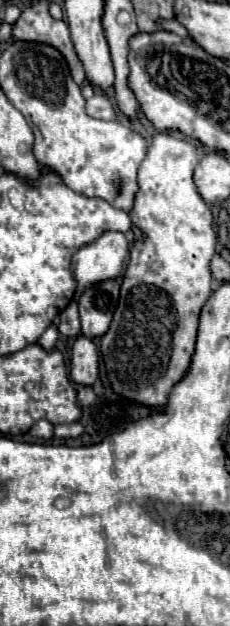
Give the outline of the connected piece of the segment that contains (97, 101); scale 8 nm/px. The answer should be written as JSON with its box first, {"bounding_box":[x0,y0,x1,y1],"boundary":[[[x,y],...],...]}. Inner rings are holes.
{"bounding_box":[85,94,115,120],"boundary":[[[95,94],[93,98],[89,98],[85,102],[85,112],[91,118],[99,118],[99,120],[115,120],[115,106],[111,102],[111,98],[103,96],[103,94]]]}

